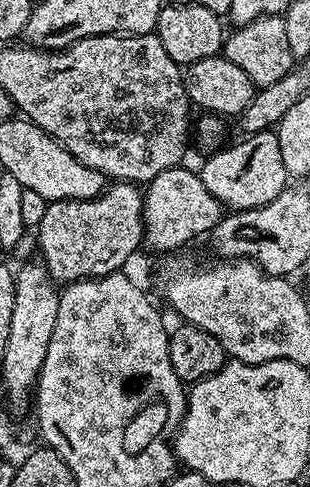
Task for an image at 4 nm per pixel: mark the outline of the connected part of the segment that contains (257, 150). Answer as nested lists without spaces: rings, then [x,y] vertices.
[[[275,130],[259,131],[239,141],[241,143],[233,147],[224,145],[213,150],[207,156],[209,159],[205,161],[204,168],[198,171],[202,185],[214,193],[221,205],[232,211],[245,211],[266,205],[274,201],[274,197],[278,197],[278,193],[282,193],[290,183]]]

